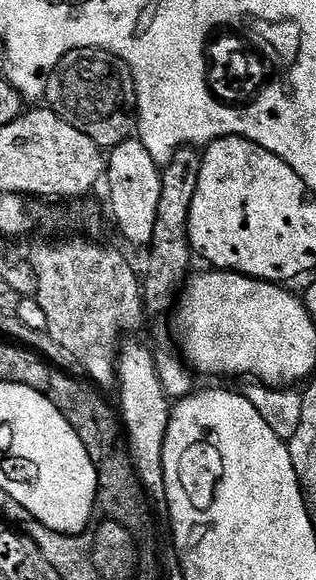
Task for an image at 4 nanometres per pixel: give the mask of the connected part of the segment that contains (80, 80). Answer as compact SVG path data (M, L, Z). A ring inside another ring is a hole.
M74 49L60 59L55 69L51 69L46 78L46 91L44 94L45 104L57 117L64 119L64 123L72 123L76 131L84 131L92 143L96 143L103 149L109 151L116 148L120 143L131 140L136 133L136 117L132 112L132 105L126 102L128 97L128 85L120 74L114 70L115 62L109 53L100 49Z

